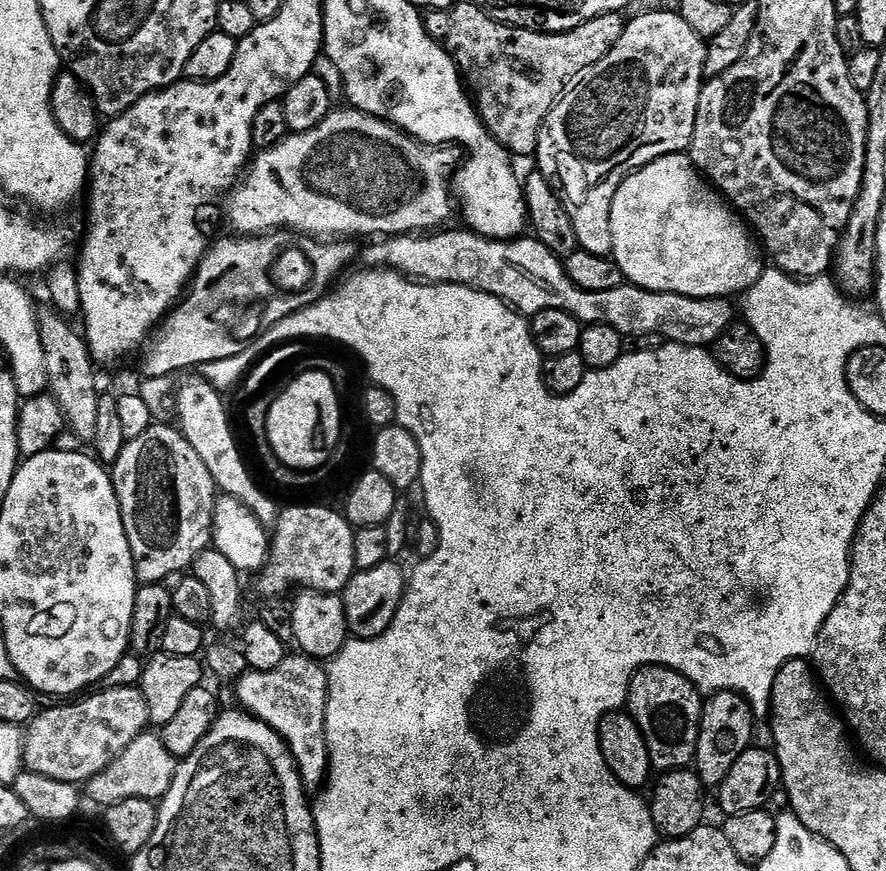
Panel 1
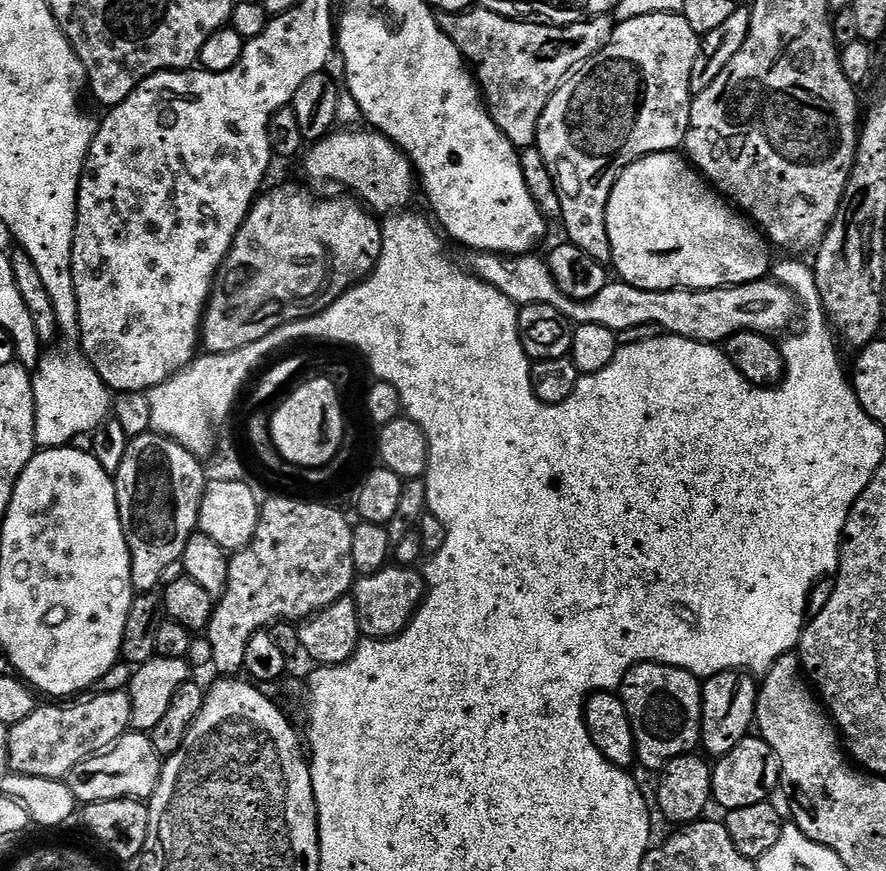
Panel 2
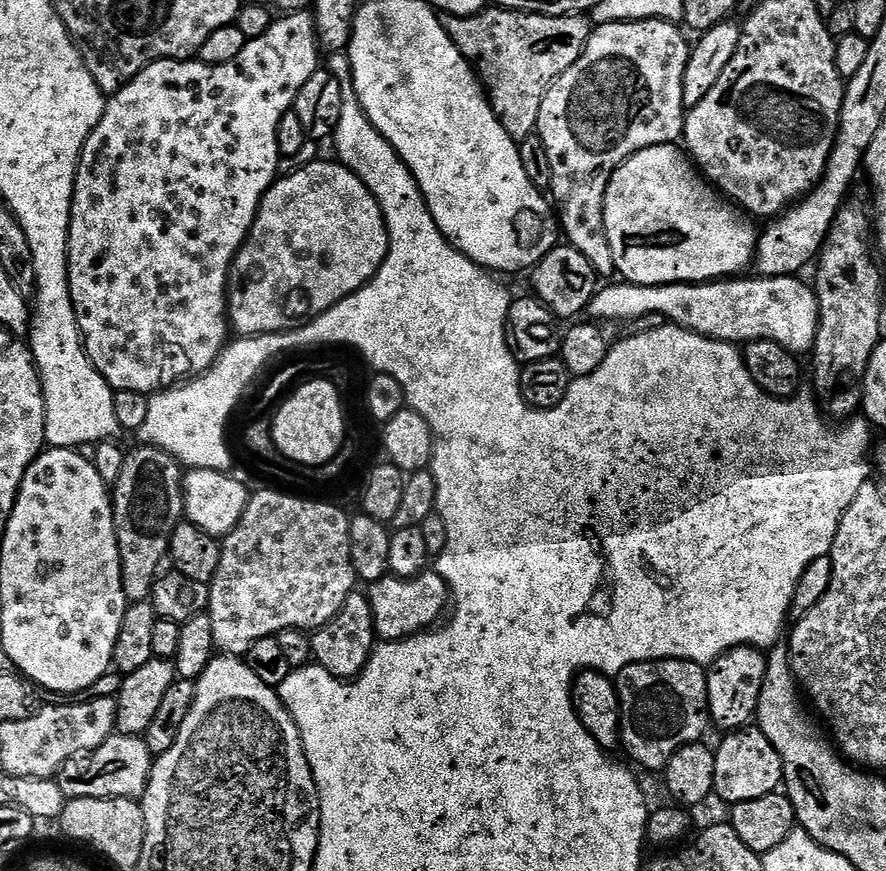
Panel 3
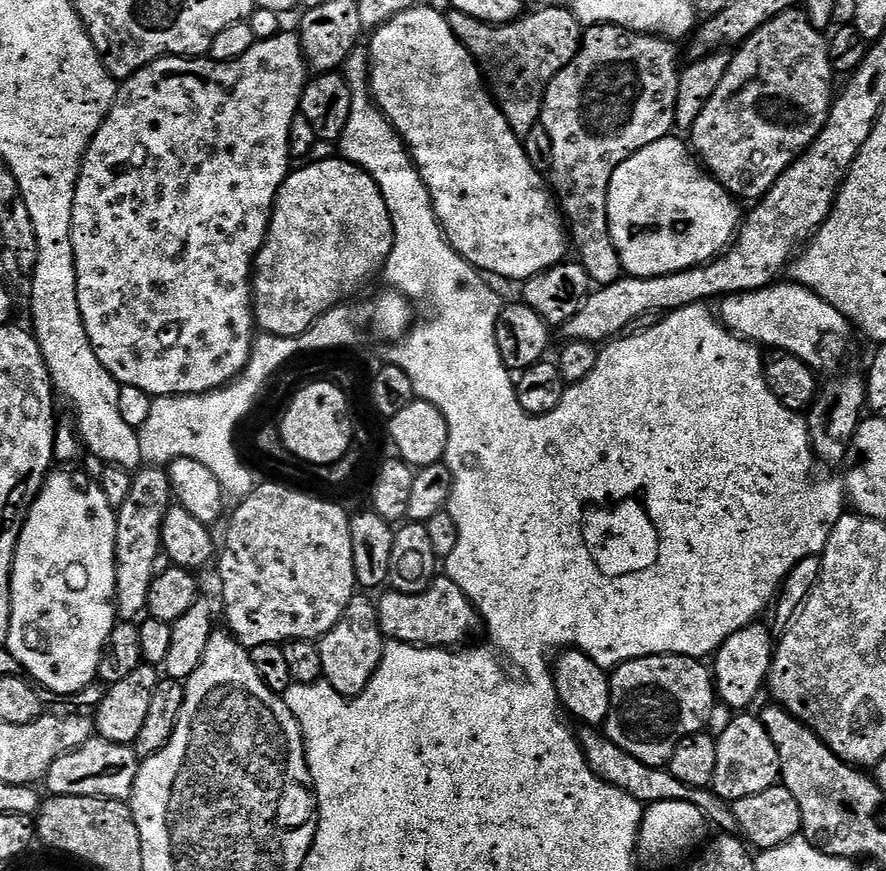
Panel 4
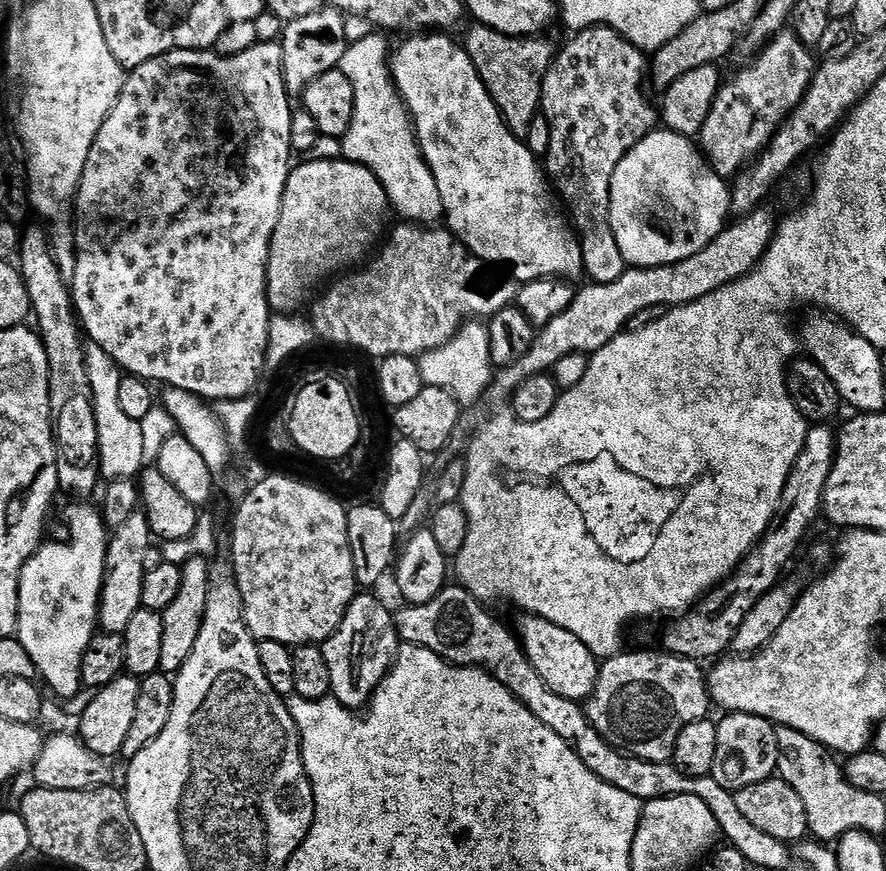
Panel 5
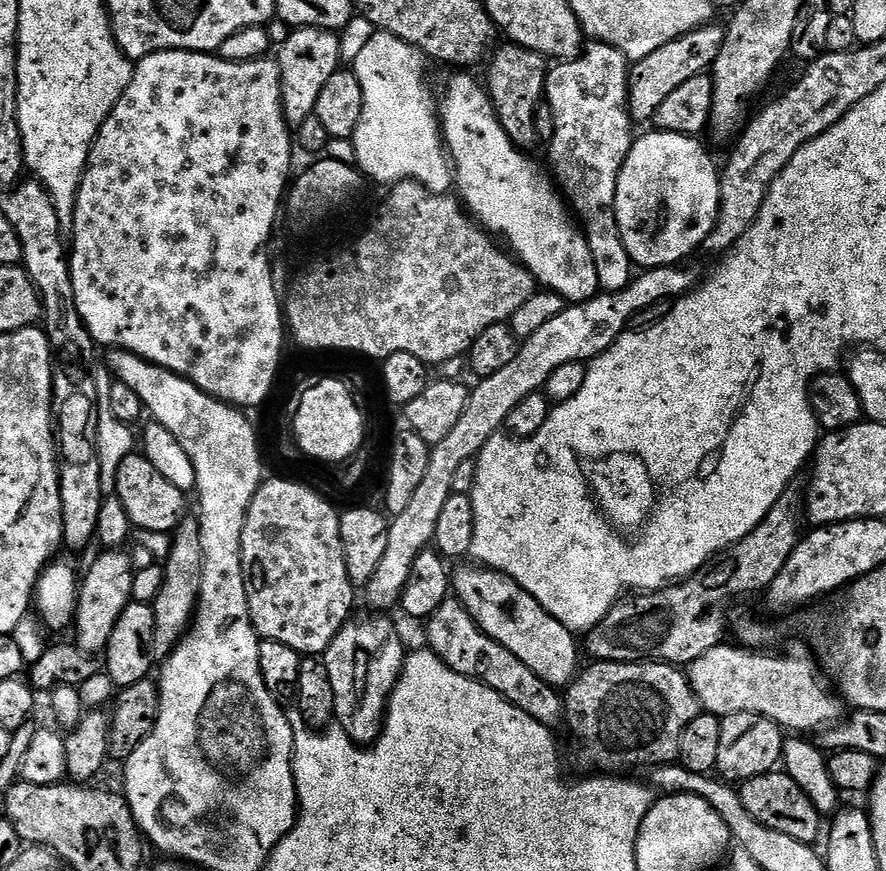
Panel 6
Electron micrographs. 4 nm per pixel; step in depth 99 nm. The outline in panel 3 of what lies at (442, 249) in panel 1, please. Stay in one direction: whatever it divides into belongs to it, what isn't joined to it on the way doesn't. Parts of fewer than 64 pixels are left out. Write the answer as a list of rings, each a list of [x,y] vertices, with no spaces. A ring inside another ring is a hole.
[[[761,276],[756,280],[725,278],[703,284],[659,284],[642,286],[619,282],[601,287],[588,303],[587,315],[593,321],[637,320],[646,314],[662,314],[671,322],[709,340],[727,340],[739,345],[740,340],[773,340],[797,354],[808,354],[816,343],[820,325],[820,307],[815,291],[796,276]]]

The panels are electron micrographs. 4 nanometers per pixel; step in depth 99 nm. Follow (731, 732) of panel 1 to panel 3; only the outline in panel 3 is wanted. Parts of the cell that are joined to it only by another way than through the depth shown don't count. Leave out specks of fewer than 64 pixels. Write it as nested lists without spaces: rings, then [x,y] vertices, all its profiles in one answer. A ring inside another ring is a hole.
[[[745,646],[743,648],[732,648],[726,654],[722,654],[718,659],[713,660],[707,669],[708,685],[706,694],[708,695],[708,714],[713,725],[721,728],[721,733],[727,734],[735,732],[741,728],[749,727],[753,723],[758,706],[758,694],[762,694],[762,682],[766,678],[767,655],[761,649]]]

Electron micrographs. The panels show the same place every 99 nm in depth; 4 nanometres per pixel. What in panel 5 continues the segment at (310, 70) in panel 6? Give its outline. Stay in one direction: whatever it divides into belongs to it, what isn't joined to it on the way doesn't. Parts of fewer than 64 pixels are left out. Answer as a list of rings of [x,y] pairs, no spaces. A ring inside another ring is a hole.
[[[331,6],[306,18],[287,21],[284,25],[282,47],[284,50],[284,77],[288,94],[292,98],[303,97],[316,78],[322,78],[330,70],[340,67],[349,42],[346,36],[345,15]]]

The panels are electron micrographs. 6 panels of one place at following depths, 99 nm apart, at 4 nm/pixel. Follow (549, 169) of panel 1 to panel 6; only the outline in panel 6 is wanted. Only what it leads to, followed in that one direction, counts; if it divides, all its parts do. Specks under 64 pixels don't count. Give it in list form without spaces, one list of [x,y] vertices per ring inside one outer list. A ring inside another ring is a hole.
[[[592,42],[574,59],[553,63],[544,83],[546,105],[552,111],[554,120],[553,138],[546,148],[548,160],[552,163],[550,172],[590,246],[594,267],[598,270],[598,282],[605,292],[622,290],[634,279],[634,265],[622,242],[622,234],[616,221],[618,174],[624,165],[624,159],[628,157],[634,139],[634,121],[628,114],[629,71],[629,60],[616,48],[609,44]]]

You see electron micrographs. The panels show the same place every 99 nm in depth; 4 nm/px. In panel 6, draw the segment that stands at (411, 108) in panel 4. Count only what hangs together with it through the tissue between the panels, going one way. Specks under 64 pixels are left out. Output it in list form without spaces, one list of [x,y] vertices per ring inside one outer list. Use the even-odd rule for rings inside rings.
[[[472,74],[452,75],[456,76],[448,80],[444,100],[442,96],[442,135],[454,169],[454,184],[465,209],[471,213],[476,223],[485,232],[496,238],[504,236],[503,243],[507,251],[524,265],[524,269],[535,278],[541,289],[557,292],[569,305],[593,300],[601,291],[598,270],[594,267],[594,257],[590,254],[590,246],[583,232],[580,231],[577,221],[570,215],[549,173],[545,169],[544,173],[528,157],[531,155],[525,154],[510,142],[506,130],[502,130],[498,122],[485,85],[481,81],[479,84]]]

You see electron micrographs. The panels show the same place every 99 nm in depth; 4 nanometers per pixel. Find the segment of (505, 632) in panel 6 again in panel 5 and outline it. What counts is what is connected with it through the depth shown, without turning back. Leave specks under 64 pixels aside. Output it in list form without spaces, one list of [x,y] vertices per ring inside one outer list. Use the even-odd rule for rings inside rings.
[[[524,614],[519,617],[520,628],[518,627],[518,639],[524,646],[524,652],[530,658],[530,666],[538,670],[542,682],[554,690],[554,694],[562,694],[567,700],[587,701],[588,697],[594,694],[594,686],[598,682],[601,661],[570,630],[562,630],[562,626],[554,626],[541,616]]]

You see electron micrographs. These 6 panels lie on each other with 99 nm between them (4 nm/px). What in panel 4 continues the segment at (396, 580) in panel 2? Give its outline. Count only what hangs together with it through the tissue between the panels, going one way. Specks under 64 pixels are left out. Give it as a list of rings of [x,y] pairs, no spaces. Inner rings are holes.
[[[447,574],[437,575],[431,586],[418,594],[402,594],[391,590],[384,594],[376,604],[376,613],[380,629],[389,641],[421,648],[452,648],[463,645],[467,636],[481,631],[480,613]]]

